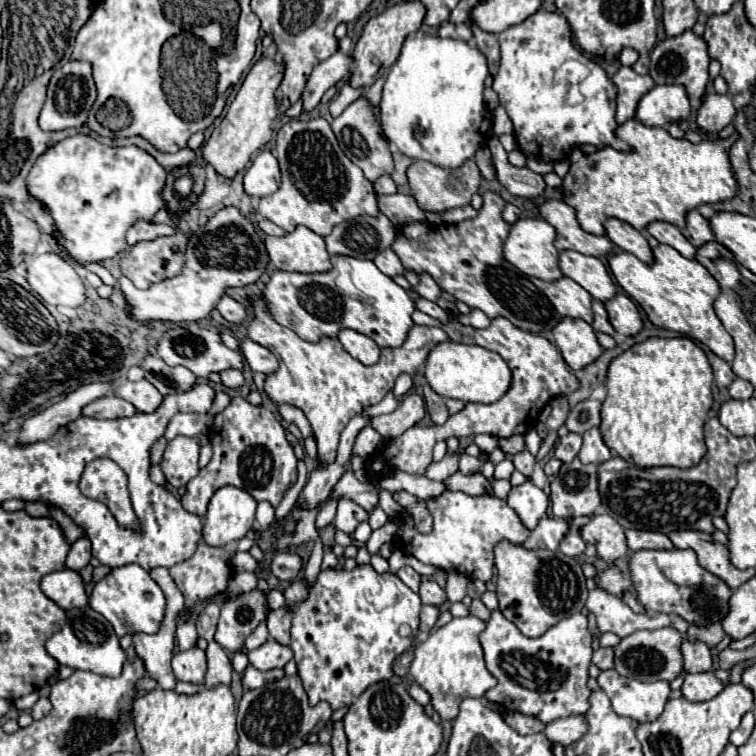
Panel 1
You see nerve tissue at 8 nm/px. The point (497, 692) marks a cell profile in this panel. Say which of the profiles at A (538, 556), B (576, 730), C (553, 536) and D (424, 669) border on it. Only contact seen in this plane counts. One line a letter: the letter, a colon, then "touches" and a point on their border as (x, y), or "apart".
A: touches (537, 636)
B: touches (564, 717)
C: apart
D: touches (485, 662)

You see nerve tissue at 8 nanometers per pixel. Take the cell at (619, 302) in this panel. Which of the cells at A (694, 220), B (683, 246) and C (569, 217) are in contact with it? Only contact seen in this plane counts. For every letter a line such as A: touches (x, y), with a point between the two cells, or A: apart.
A: apart
B: apart
C: apart

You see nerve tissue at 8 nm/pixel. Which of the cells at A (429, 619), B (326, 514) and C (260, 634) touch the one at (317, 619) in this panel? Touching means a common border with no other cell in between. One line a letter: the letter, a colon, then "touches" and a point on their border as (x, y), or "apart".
A: touches (418, 618)
B: apart
C: apart

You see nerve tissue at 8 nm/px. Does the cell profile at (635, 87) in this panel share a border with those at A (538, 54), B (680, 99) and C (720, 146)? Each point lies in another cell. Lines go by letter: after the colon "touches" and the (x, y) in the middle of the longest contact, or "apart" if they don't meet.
A: touches (615, 101)
B: touches (641, 98)
C: touches (627, 120)

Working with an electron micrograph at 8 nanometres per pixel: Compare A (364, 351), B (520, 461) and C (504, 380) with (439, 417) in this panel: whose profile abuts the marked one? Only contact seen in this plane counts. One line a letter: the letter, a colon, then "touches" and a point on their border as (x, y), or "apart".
A: apart
B: apart
C: touches (433, 390)

